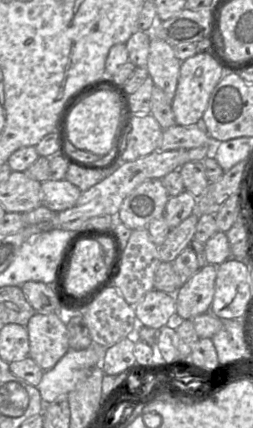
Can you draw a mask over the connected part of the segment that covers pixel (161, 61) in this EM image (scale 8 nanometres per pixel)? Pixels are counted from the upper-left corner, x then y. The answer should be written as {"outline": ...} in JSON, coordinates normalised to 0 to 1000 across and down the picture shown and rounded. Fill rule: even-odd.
{"outline":[[[605,86],[573,159],[609,201],[644,210],[668,234],[680,234],[696,213],[711,152],[688,112],[648,93]]]}

